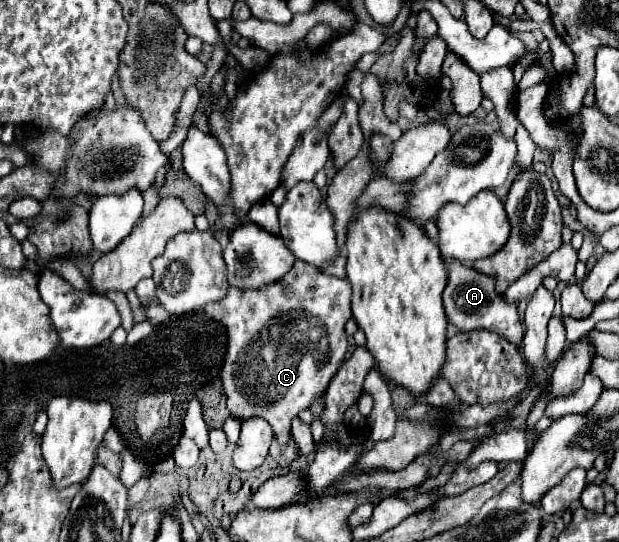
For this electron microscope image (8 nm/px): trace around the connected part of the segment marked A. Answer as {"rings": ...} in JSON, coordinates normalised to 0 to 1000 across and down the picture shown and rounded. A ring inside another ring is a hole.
{"rings":[[[742,482],[729,485],[725,496],[725,522],[716,537],[716,559],[722,570],[722,585],[732,600],[742,603],[742,611],[754,614],[764,607],[790,607],[809,622],[819,622],[829,633],[845,629],[845,600],[838,592],[832,559],[819,559],[809,544],[800,541],[800,518],[796,511],[784,511],[774,500],[767,500],[758,489],[748,489]]]}

